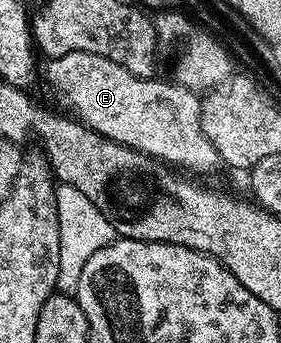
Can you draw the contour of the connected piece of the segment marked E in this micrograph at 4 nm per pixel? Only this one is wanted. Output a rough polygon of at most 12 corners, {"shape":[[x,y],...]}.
{"shape":[[85,51],[47,62],[91,131],[212,171],[201,96]]}

